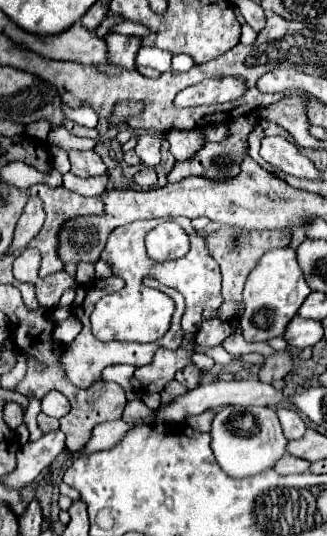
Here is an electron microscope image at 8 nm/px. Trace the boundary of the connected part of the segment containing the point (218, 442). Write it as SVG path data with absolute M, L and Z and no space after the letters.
M226 406L220 408L212 422L212 450L220 468L234 478L252 476L274 466L286 452L286 438L282 434L274 408L268 406Z

